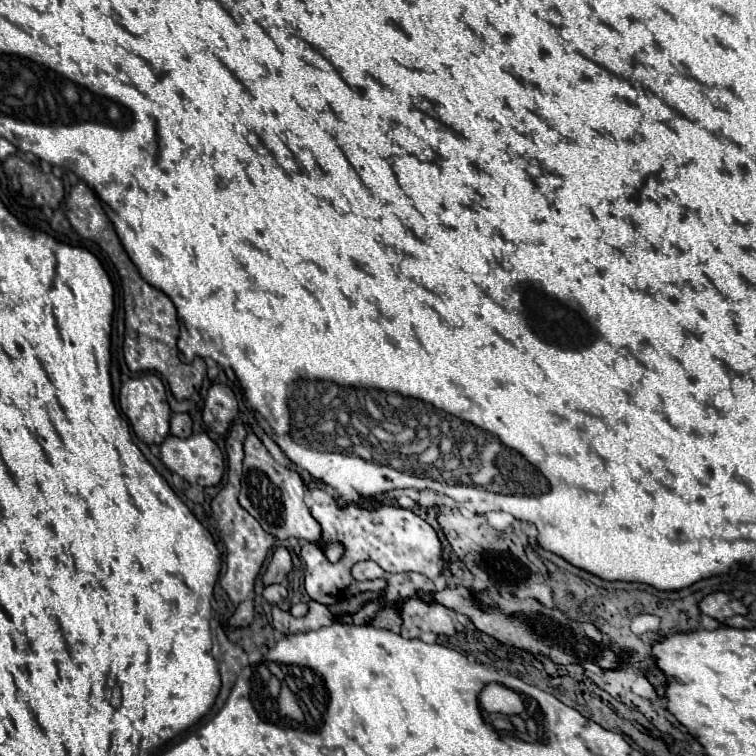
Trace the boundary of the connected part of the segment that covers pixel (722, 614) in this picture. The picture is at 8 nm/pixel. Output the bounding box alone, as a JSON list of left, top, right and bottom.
[700,591,746,619]

